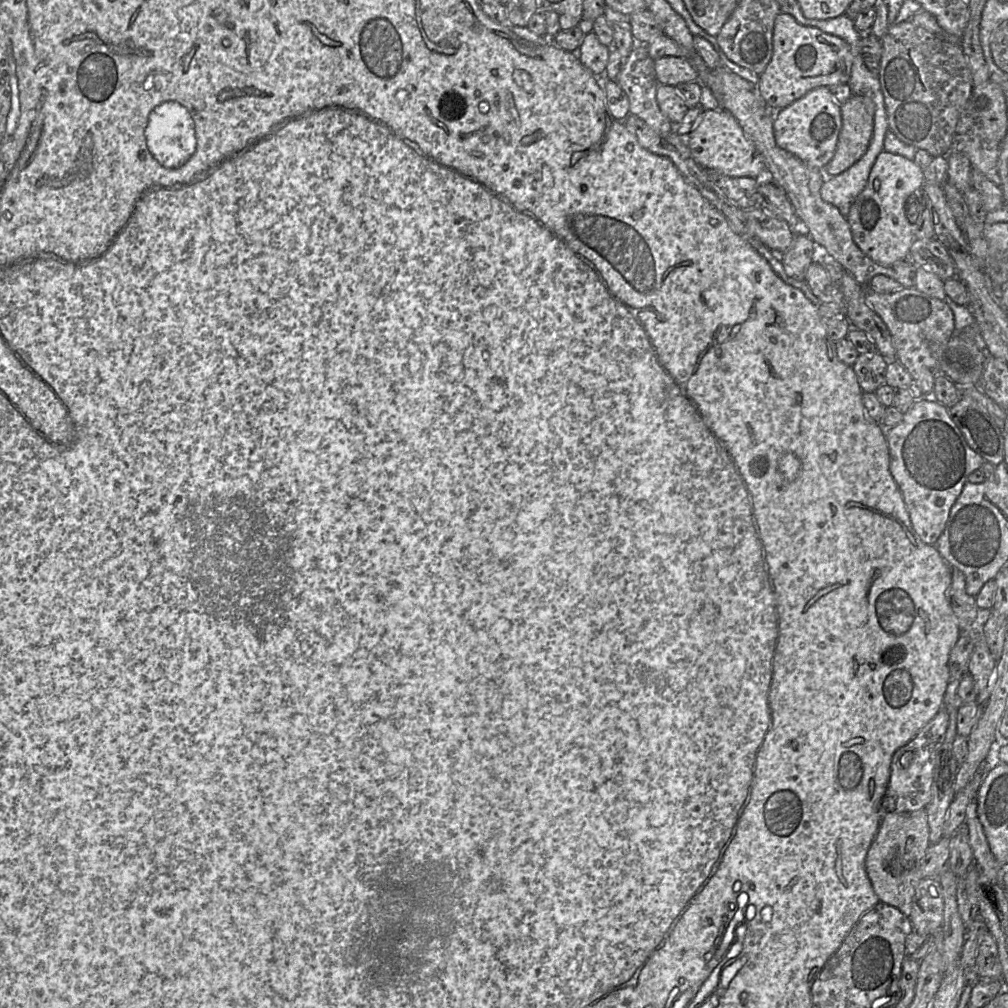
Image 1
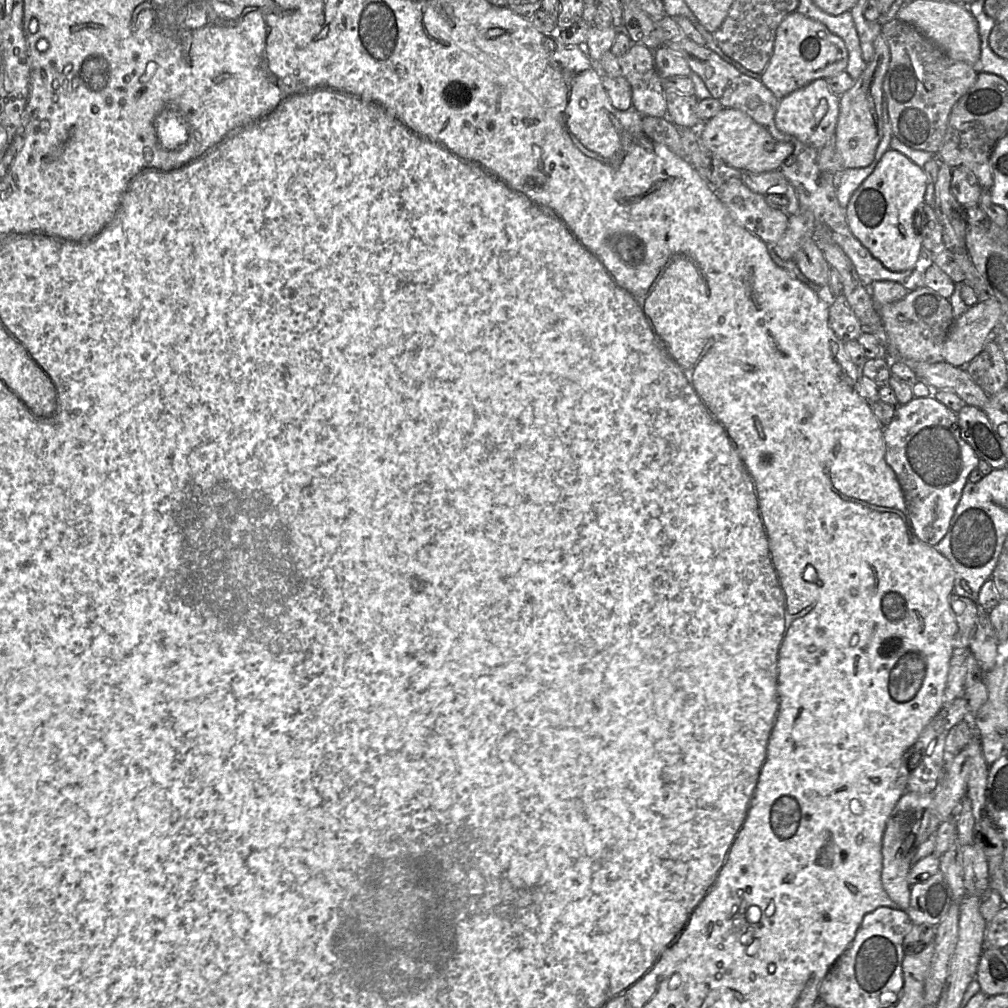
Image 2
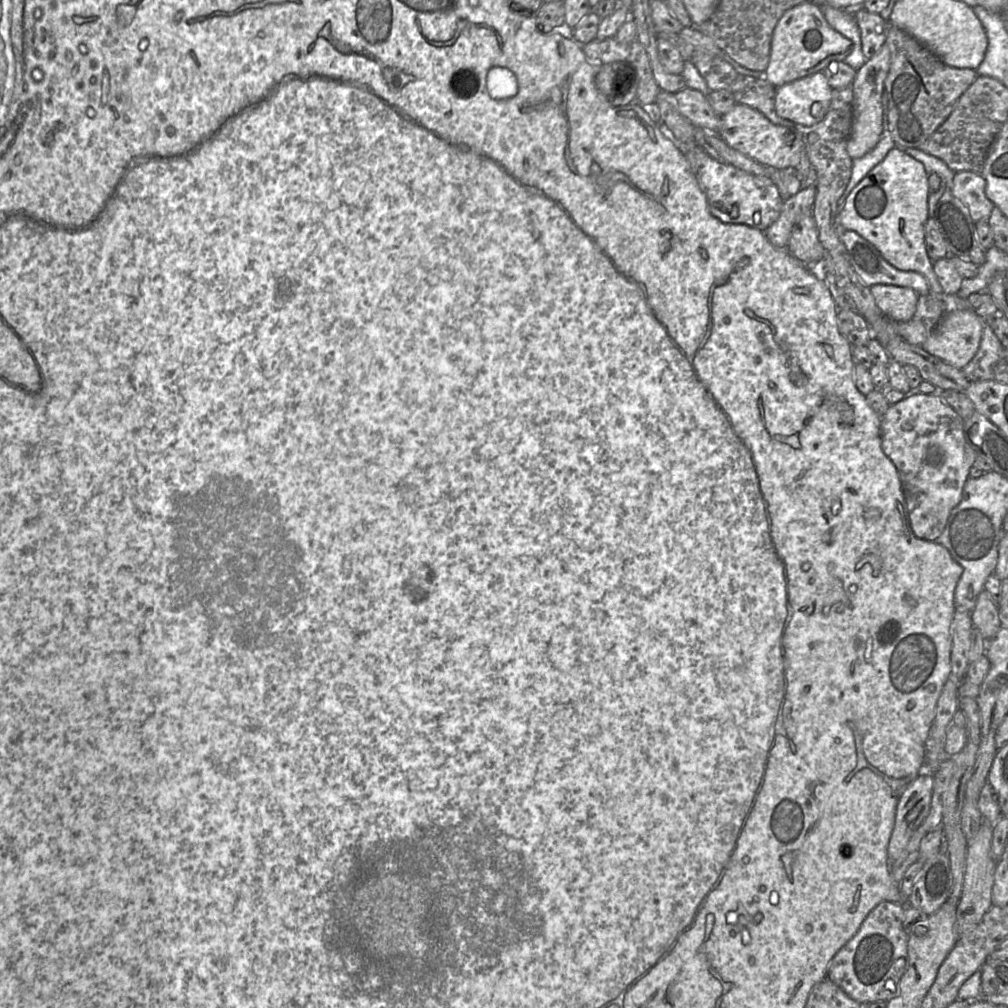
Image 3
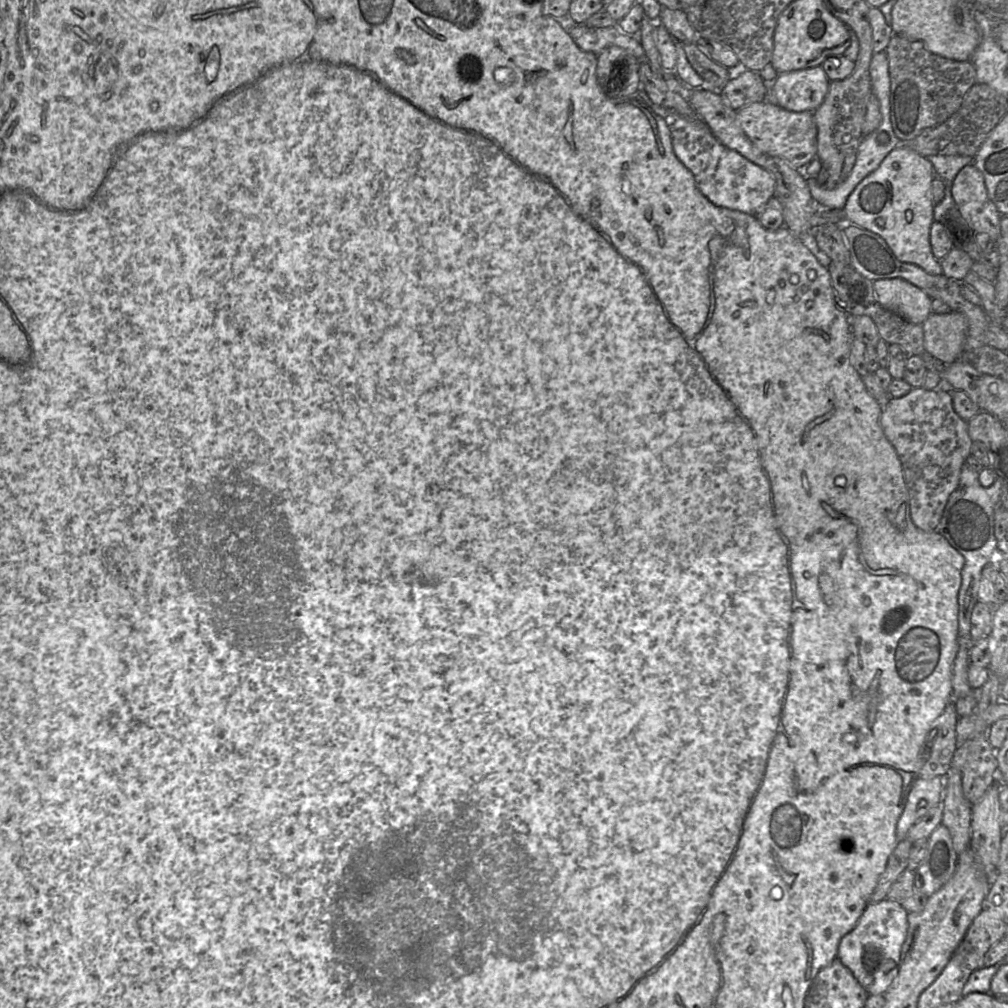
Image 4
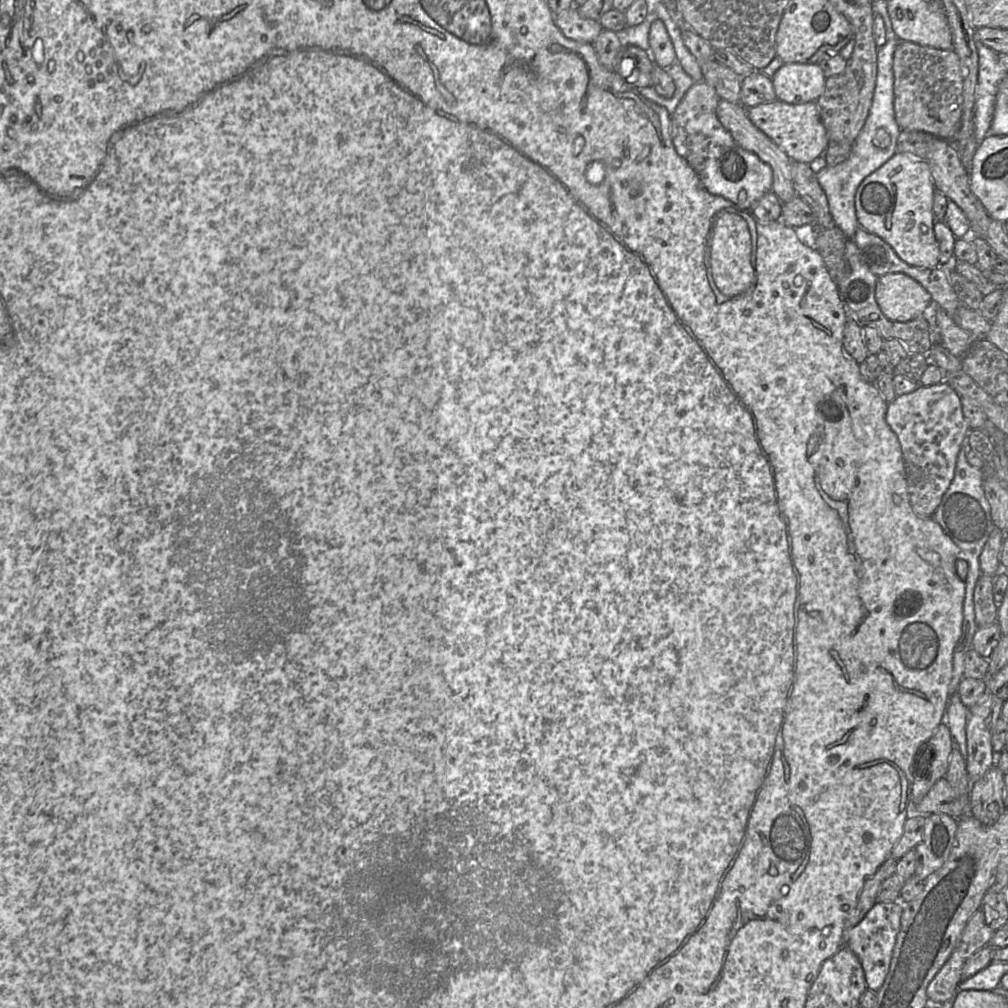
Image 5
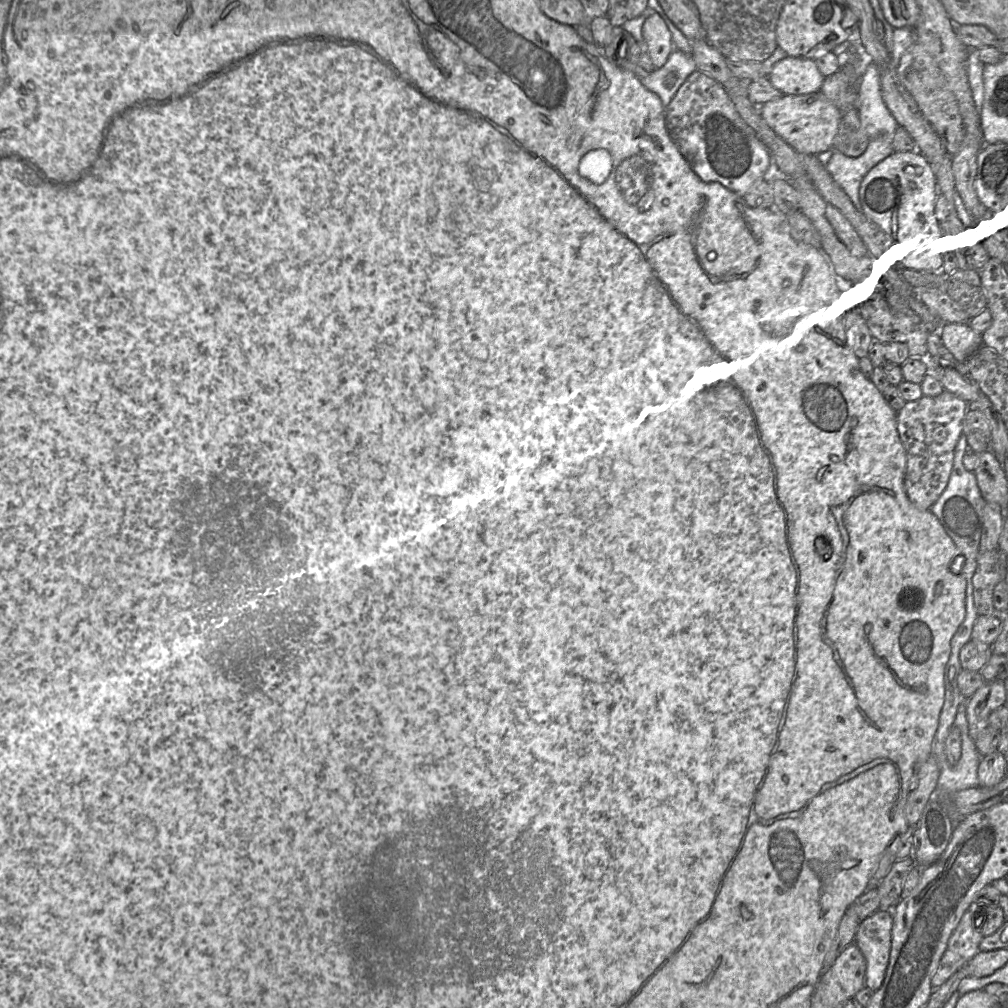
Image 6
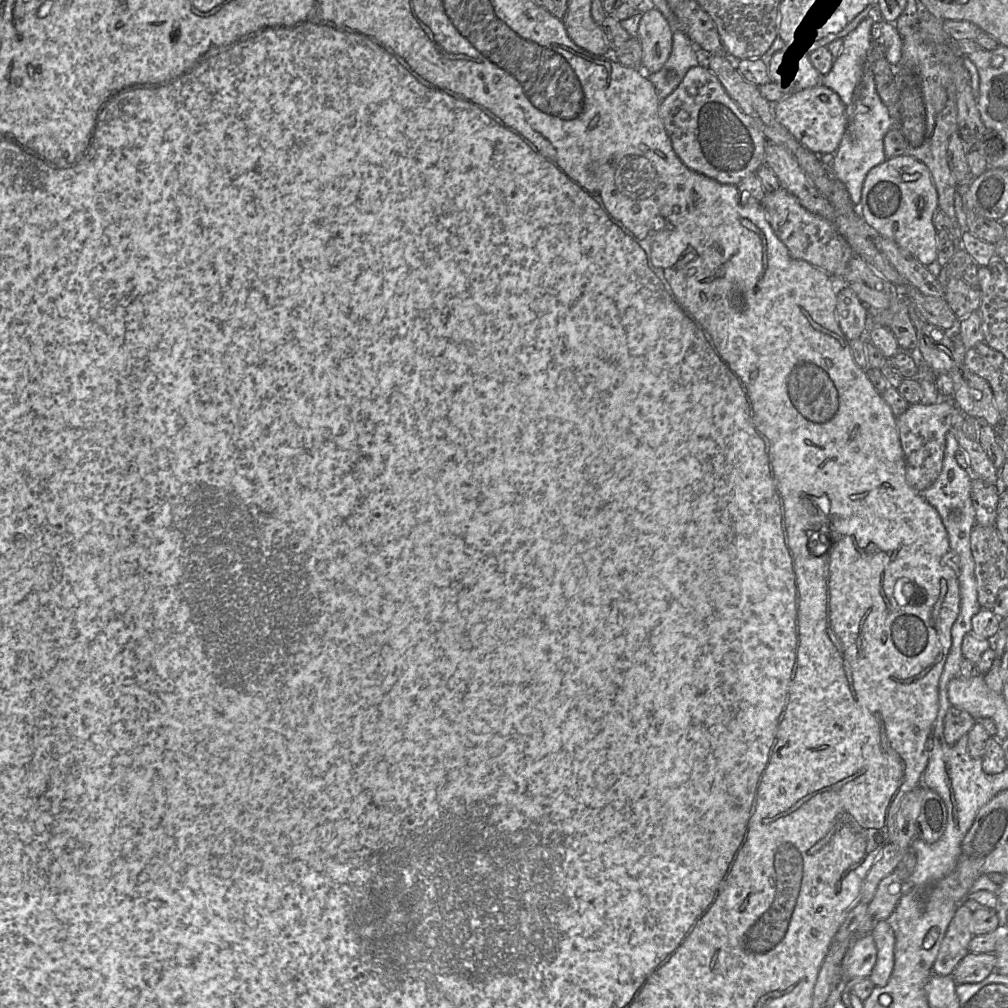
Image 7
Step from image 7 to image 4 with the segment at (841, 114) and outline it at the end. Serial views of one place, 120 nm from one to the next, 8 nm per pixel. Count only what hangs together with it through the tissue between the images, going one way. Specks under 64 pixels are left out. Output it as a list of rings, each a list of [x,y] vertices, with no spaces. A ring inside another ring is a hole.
[[[755,102],[738,110],[737,119],[751,143],[764,154],[779,157],[795,168],[808,165],[817,156],[814,111],[792,112],[775,102]]]

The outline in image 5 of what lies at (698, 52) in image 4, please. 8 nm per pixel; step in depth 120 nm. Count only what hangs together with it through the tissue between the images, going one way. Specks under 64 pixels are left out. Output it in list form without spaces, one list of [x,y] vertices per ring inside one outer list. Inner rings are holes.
[[[717,60],[700,64],[704,81],[713,87],[717,95],[732,103],[740,103],[741,80],[733,70]]]

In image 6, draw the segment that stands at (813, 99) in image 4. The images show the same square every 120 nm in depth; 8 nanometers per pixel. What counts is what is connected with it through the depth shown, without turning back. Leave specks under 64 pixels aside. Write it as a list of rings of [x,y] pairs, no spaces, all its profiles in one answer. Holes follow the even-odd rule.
[[[786,56],[768,75],[773,87],[784,95],[805,95],[820,91],[825,77],[814,59]]]

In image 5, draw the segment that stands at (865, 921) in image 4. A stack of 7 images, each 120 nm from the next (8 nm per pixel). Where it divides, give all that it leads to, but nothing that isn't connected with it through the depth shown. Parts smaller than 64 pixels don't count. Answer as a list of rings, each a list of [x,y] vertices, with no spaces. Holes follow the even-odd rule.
[[[900,901],[875,903],[865,917],[846,934],[845,945],[859,958],[865,973],[866,984],[875,992],[882,987],[889,972],[902,914],[903,904]]]

